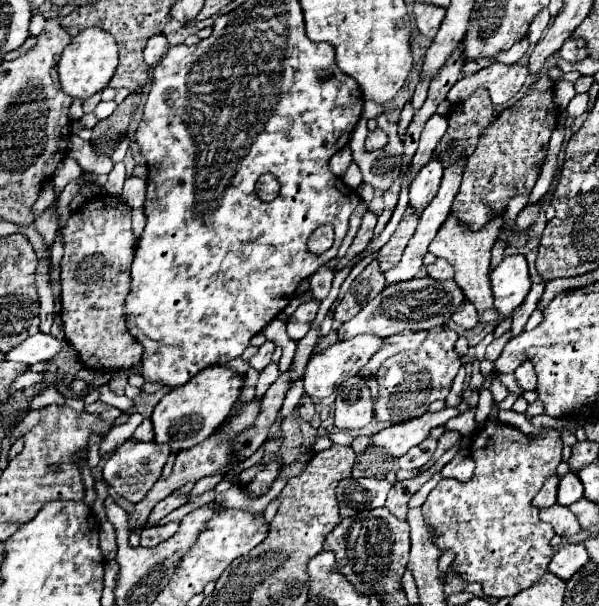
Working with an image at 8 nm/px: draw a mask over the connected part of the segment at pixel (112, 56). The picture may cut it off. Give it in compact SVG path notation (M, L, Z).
M84 29L76 37L72 37L72 43L64 49L62 59L58 63L62 91L68 93L70 97L88 99L94 93L108 87L116 67L118 67L118 45L114 37L102 29Z

